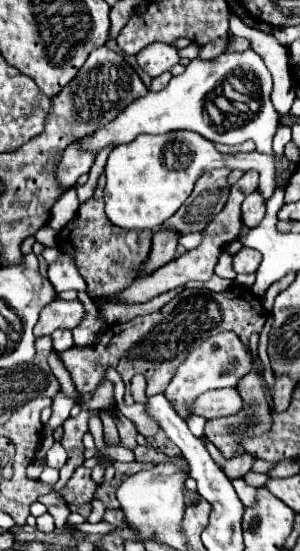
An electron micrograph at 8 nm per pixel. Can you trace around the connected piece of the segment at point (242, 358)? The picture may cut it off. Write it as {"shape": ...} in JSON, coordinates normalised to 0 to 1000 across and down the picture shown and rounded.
{"shape":[[[727,604],[700,615],[687,615],[660,633],[647,633],[607,662],[593,662],[567,699],[553,702],[547,717],[580,731],[587,750],[607,760],[633,757],[633,735],[647,728],[707,706],[740,706],[740,702],[793,702],[793,695],[820,684],[820,677],[840,673],[840,641],[827,637],[827,626],[813,626],[780,604]]]}

